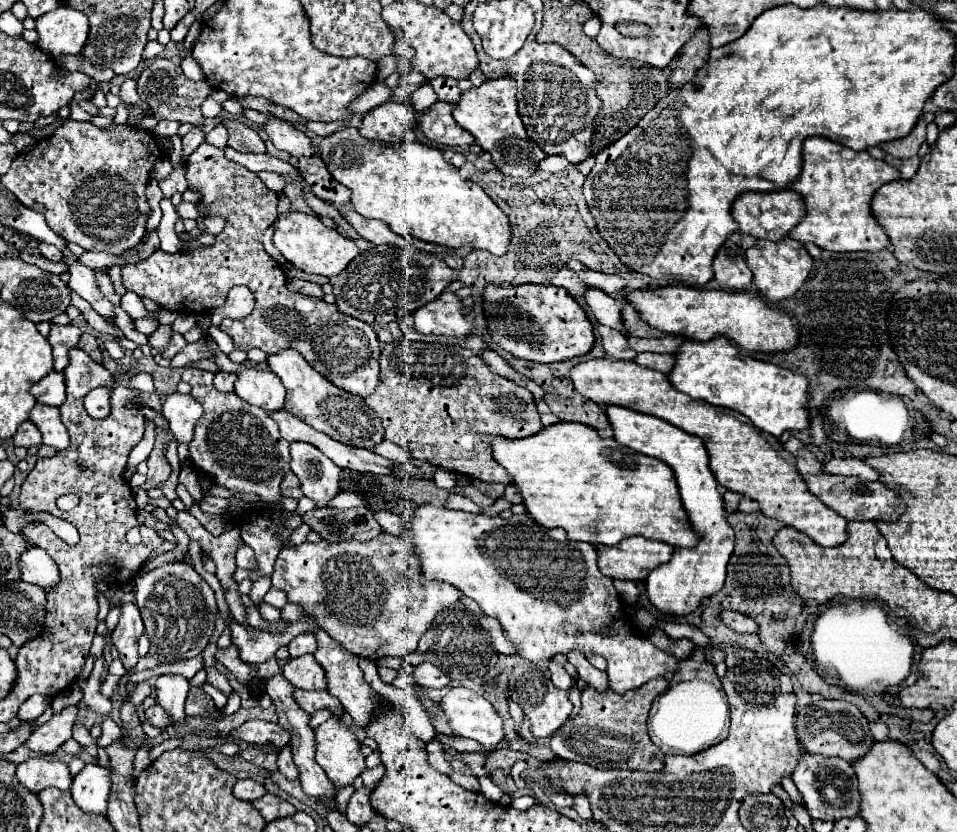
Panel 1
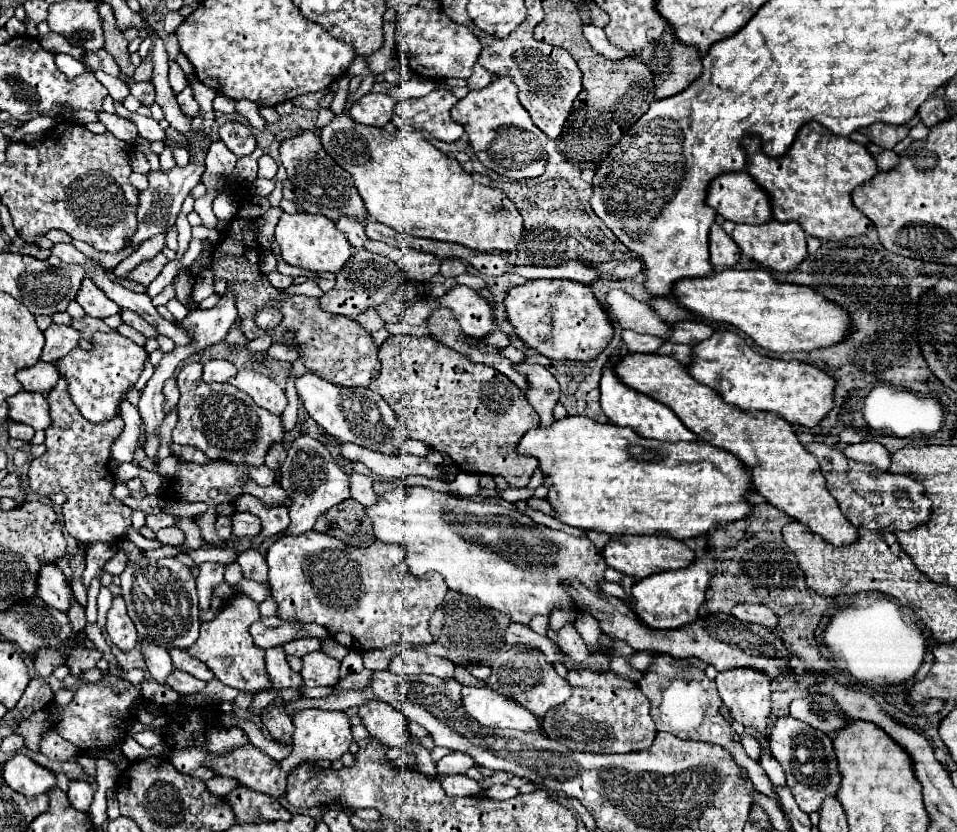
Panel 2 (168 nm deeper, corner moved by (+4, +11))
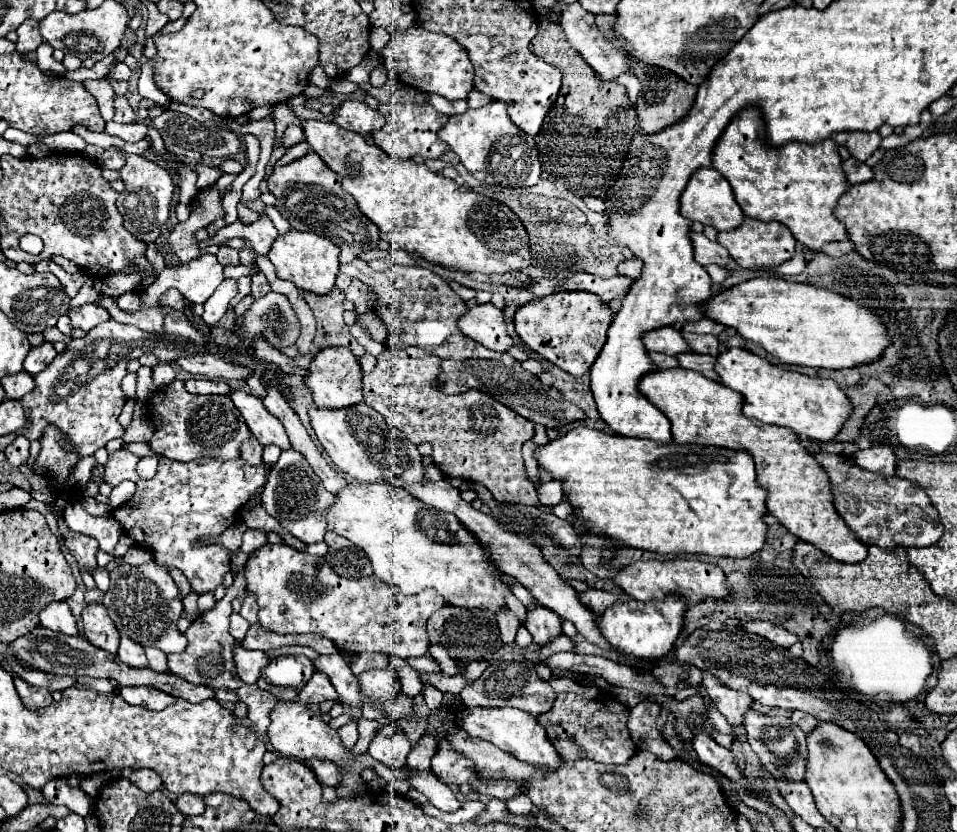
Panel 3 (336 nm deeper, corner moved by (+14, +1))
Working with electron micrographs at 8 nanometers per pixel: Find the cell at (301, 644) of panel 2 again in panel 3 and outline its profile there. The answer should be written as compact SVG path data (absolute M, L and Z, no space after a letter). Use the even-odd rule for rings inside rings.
M281 655L275 657L261 673L265 681L279 687L301 689L313 675L315 667L305 655Z

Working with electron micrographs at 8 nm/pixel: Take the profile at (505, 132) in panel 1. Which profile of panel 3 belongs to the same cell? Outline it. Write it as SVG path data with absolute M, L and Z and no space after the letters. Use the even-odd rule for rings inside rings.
M491 101L479 109L467 109L463 115L449 117L449 123L437 133L451 149L457 153L465 169L479 181L487 185L503 185L503 187L523 187L525 179L531 175L543 173L541 157L537 145L529 143L529 135L521 135L519 143L529 145L533 149L513 149L513 123L505 115L503 101Z

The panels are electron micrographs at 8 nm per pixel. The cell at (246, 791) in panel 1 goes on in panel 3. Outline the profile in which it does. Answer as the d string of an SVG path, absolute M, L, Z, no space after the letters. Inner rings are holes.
M185 793L181 797L175 799L177 809L181 809L181 813L185 815L199 815L201 811L205 811L205 801L201 795L193 795L193 793Z

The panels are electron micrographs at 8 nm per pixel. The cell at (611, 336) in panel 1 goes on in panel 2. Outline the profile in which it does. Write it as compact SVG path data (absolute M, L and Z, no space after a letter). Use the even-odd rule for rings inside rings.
M623 331L623 341L631 353L657 353L659 347L663 345L663 339L641 335L635 331Z

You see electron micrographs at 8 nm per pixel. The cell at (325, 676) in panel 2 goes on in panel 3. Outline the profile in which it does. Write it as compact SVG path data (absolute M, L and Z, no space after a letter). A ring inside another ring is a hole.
M315 671L313 677L299 689L299 701L305 701L305 703L323 703L327 699L339 701L337 691L335 691L335 687L331 685L331 681L329 681L329 677L325 673Z

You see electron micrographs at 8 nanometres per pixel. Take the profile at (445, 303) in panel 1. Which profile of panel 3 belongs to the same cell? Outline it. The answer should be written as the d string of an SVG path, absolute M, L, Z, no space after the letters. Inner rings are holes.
M491 303L475 305L473 309L469 309L457 319L457 327L465 337L493 351L507 351L513 345L511 337L505 331L501 309L493 307Z

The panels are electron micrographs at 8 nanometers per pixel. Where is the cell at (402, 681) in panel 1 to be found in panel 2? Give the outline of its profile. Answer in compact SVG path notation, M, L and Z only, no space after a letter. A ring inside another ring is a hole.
M365 669L361 673L349 673L347 677L343 677L339 683L337 683L337 689L361 689L365 687L369 681L371 681L371 671Z

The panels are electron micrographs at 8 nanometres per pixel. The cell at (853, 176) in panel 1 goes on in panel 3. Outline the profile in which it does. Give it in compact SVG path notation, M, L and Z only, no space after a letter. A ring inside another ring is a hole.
M747 107L745 113L737 113L713 153L713 167L731 183L743 213L759 221L779 221L787 225L799 243L815 251L825 243L845 241L847 229L831 213L839 197L851 187L841 169L843 161L837 153L837 143L825 139L813 145L791 141L777 149L769 147L765 143L761 117L759 107Z

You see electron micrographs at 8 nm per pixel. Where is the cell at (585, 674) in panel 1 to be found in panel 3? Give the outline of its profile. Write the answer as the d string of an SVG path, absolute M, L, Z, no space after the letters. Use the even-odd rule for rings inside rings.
M541 605L527 611L525 627L533 635L533 641L541 647L549 645L549 641L555 641L557 637L563 635L561 617L557 617L557 613L553 613L547 607L541 607Z

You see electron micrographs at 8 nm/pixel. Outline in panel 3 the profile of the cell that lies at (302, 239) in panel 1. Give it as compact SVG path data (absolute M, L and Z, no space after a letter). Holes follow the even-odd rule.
M291 229L279 235L271 245L269 259L275 265L277 277L293 281L297 289L325 295L335 287L335 277L339 273L339 249L331 241L325 241L325 237L317 237L311 231Z

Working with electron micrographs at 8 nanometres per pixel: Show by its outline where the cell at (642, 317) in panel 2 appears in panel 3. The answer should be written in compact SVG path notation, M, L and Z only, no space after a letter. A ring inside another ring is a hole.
M673 327L651 329L651 331L641 335L641 341L643 341L647 351L659 351L659 353L667 353L667 355L677 355L681 351L683 353L689 351L689 347L685 345L685 339L681 337L681 333L675 331Z

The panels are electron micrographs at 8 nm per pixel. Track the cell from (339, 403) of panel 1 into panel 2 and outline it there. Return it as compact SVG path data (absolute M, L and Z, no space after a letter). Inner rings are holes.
M305 373L295 381L295 385L311 419L321 423L321 427L341 443L355 443L359 447L365 447L383 455L399 455L401 443L409 439L407 427L403 427L403 421L371 389L339 387L323 381L315 373Z

